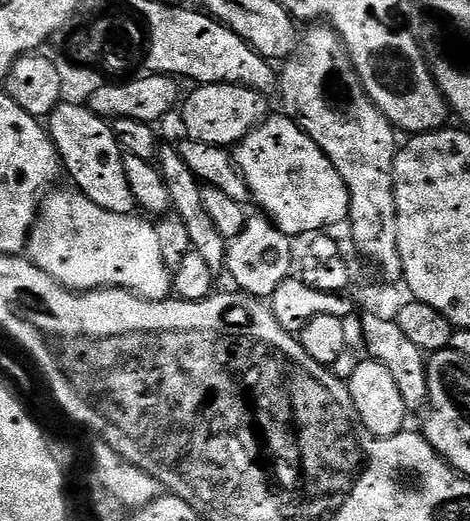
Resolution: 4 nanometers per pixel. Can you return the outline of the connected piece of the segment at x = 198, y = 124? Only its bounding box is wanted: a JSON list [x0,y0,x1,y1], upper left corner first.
[182,85,268,147]

